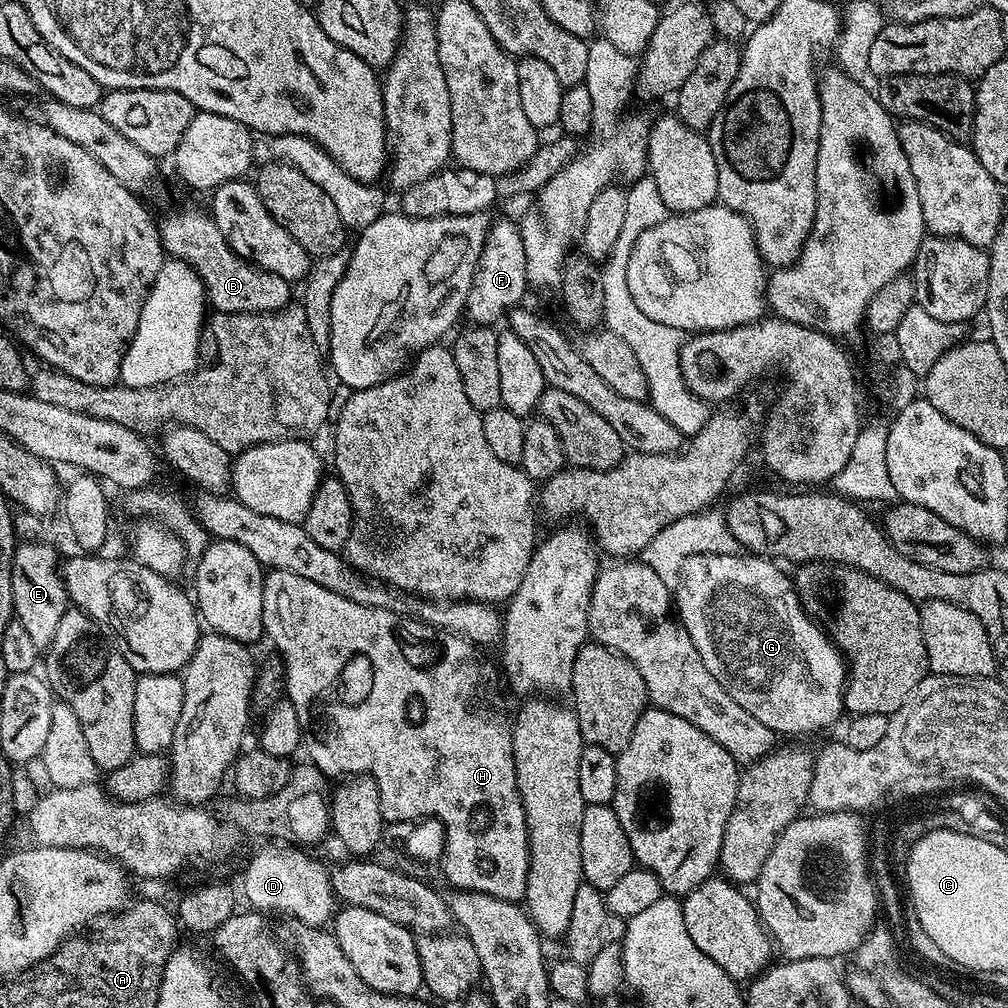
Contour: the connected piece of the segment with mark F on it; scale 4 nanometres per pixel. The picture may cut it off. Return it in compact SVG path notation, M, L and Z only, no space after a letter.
M514 219L500 220L491 225L488 229L488 237L482 246L482 254L478 258L478 266L474 270L474 282L470 286L470 294L464 303L464 312L469 316L472 324L487 324L496 326L507 317L513 308L521 303L524 295L530 292L528 283L528 271L526 270L526 246L522 244L520 225Z

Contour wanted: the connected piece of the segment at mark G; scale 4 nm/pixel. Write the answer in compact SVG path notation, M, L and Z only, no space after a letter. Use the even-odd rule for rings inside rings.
M698 554L685 560L684 567L680 569L680 579L674 585L674 608L678 613L678 619L683 624L684 629L690 634L690 642L694 642L694 650L698 650L698 658L706 662L706 670L718 678L718 682L762 726L766 726L771 732L788 736L800 736L803 732L820 732L823 728L828 728L840 715L845 715L844 707L844 686L846 683L846 661L839 648L832 642L832 637L825 629L821 628L811 616L800 605L800 599L796 593L796 586L791 575L788 576L780 568L779 563L771 559L754 556L751 554Z

